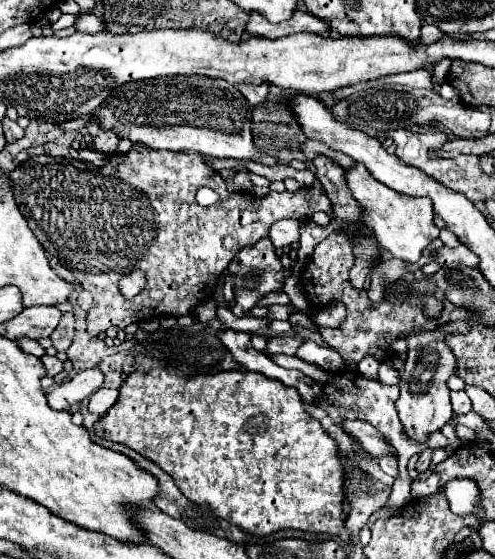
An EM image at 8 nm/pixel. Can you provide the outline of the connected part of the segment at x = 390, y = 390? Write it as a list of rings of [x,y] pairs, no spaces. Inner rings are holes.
[[[341,371],[341,373],[335,373],[333,381],[327,383],[325,387],[327,387],[327,403],[331,403],[331,407],[327,407],[327,403],[323,403],[323,409],[329,413],[329,417],[337,425],[339,425],[339,419],[361,419],[361,421],[371,423],[379,431],[383,431],[383,435],[391,437],[391,443],[393,443],[398,455],[399,475],[395,477],[395,483],[393,483],[389,511],[407,505],[407,501],[411,501],[409,491],[411,491],[411,481],[413,481],[407,471],[409,459],[414,454],[421,454],[426,448],[439,449],[446,447],[448,445],[446,437],[437,431],[429,435],[425,443],[411,443],[411,439],[403,439],[403,427],[399,423],[397,409],[395,409],[395,401],[399,397],[399,387],[397,385],[383,385],[381,381],[363,379],[357,371]]]

